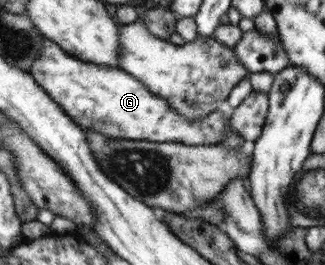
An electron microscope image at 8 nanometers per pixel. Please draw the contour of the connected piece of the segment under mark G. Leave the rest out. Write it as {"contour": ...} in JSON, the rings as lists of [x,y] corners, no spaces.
{"contour":[[[43,38],[41,53],[28,72],[76,124],[111,139],[177,141],[188,146],[206,146],[220,144],[228,130],[228,112],[223,107],[205,117],[188,120],[121,68],[78,59],[48,38]]]}

